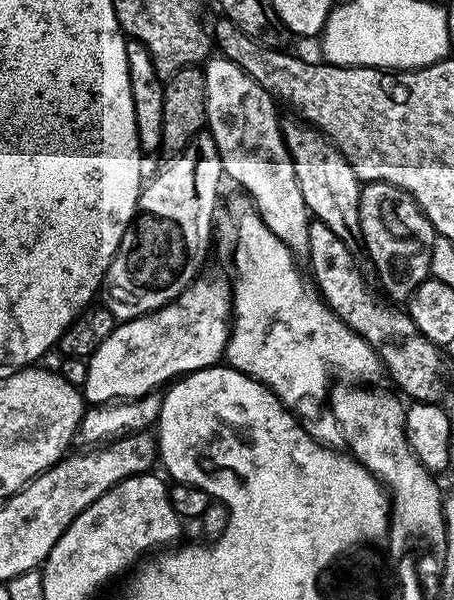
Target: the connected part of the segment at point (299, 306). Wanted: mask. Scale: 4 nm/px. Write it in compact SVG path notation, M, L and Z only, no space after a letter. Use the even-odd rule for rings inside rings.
M240 197L231 199L226 206L224 203L223 217L215 230L219 242L221 238L222 248L233 253L231 329L223 358L233 369L269 387L269 391L294 414L310 420L321 414L336 374L346 374L349 377L346 379L356 379L361 384L373 384L383 374L382 362L371 344L349 328L316 289L310 286L309 290L293 251L275 236L275 232L271 232L271 228L267 228L267 224L263 224L252 201Z

